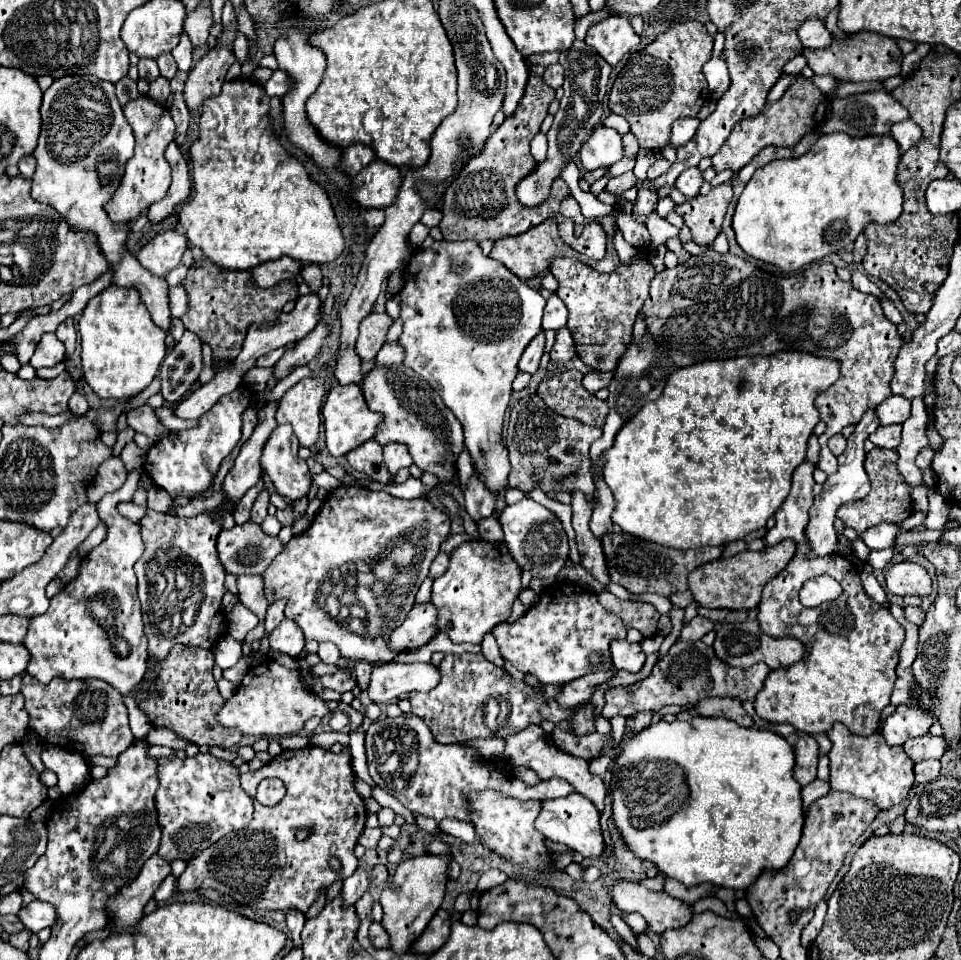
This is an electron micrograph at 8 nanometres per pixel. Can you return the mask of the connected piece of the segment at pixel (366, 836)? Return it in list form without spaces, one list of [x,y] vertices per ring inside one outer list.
[[[365,828],[363,834],[359,836],[359,844],[365,846],[365,848],[375,848],[379,844],[379,838],[381,838],[381,830],[379,828],[375,828],[375,830]]]

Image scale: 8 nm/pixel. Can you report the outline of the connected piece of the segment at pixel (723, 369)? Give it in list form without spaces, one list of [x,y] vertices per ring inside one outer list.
[[[793,350],[775,352],[771,356],[739,356],[739,358],[729,358],[729,360],[701,362],[701,364],[677,368],[669,376],[659,400],[645,404],[633,416],[633,420],[627,422],[619,430],[619,436],[615,438],[615,448],[607,452],[605,456],[607,464],[603,466],[603,480],[613,490],[613,496],[615,496],[615,510],[611,514],[611,520],[619,524],[625,532],[631,532],[633,536],[643,536],[645,540],[655,540],[657,544],[679,548],[679,550],[699,548],[699,546],[723,546],[733,540],[741,540],[745,534],[753,530],[765,528],[765,522],[779,510],[783,500],[789,496],[795,468],[805,460],[807,440],[819,422],[815,398],[821,392],[825,392],[837,378],[839,378],[839,360],[811,356],[811,354],[793,352]]]

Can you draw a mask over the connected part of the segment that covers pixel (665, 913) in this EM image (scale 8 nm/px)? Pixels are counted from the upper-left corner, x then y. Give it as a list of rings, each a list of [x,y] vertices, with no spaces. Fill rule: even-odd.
[[[625,880],[613,884],[613,900],[623,912],[639,912],[657,934],[663,934],[669,928],[683,928],[693,918],[691,904]]]

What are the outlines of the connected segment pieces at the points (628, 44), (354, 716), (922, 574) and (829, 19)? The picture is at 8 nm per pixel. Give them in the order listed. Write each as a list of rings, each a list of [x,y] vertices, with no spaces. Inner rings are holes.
[[[609,16],[595,22],[585,36],[585,44],[595,48],[601,58],[615,66],[629,50],[639,44],[639,36],[623,16]]]
[[[342,701],[338,702],[338,706],[351,716],[351,724],[349,724],[349,728],[355,732],[355,730],[363,724],[363,714],[359,714],[359,712],[354,710],[351,705],[345,704]]]
[[[913,562],[893,564],[885,574],[885,584],[897,596],[927,596],[931,592],[931,576],[923,566]]]
[[[837,6],[825,19],[825,26],[826,28],[835,36],[835,38],[839,38],[839,40],[845,40],[847,36],[839,30],[837,26],[837,20],[838,20],[838,12],[839,12],[839,6]]]

